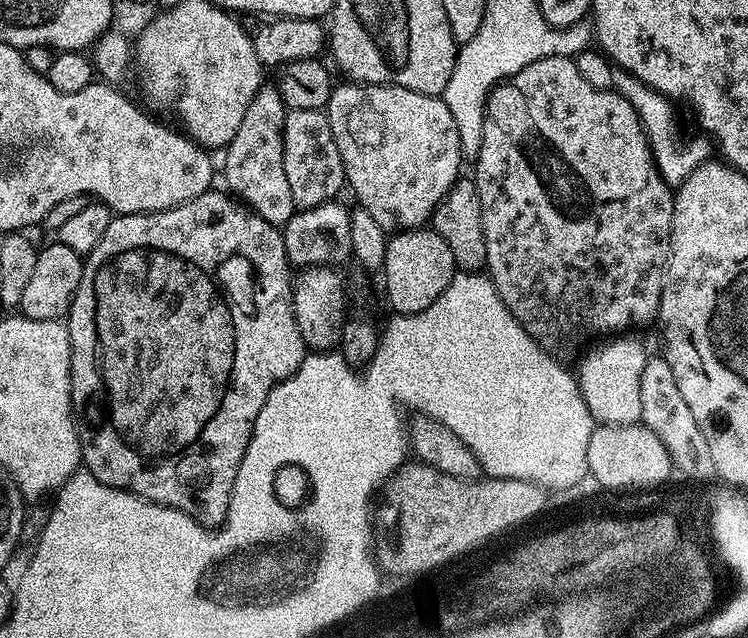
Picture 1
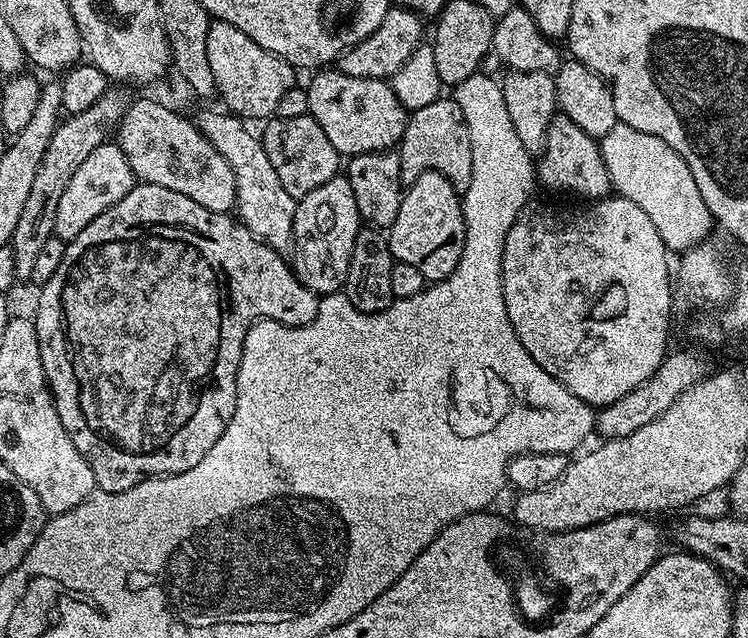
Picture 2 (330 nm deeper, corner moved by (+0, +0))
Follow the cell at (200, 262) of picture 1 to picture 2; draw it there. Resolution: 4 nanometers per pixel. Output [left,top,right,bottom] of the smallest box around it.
[34,182,321,492]

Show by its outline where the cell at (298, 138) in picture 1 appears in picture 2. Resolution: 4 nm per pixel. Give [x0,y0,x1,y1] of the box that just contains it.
[262,116,341,202]

